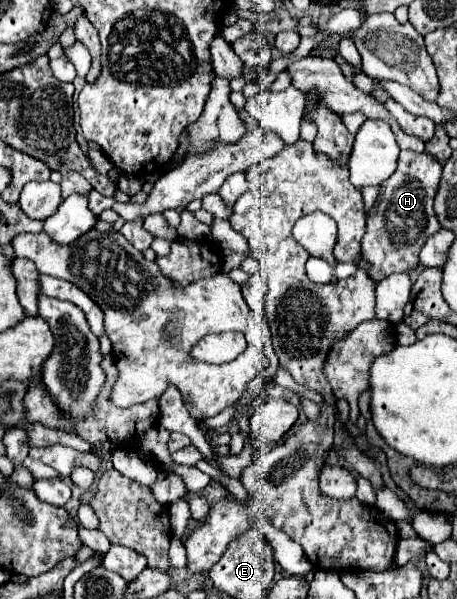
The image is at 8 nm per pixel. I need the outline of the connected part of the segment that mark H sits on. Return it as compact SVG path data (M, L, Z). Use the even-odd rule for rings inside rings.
M401 151L395 173L381 185L379 199L367 215L367 231L361 239L361 259L367 261L369 275L377 281L391 273L409 273L419 267L419 251L427 237L441 229L433 211L433 199L439 189L441 163L427 153Z

